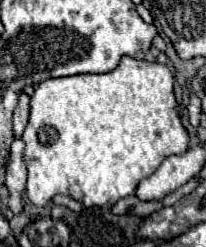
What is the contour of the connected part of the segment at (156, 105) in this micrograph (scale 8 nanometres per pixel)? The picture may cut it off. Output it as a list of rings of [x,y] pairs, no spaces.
[[[123,57],[121,63],[109,73],[97,73],[97,75],[85,73],[85,75],[73,75],[73,77],[61,77],[61,79],[47,79],[47,81],[39,83],[35,87],[33,97],[31,97],[29,123],[27,123],[21,139],[25,143],[23,159],[27,163],[27,197],[37,207],[45,207],[55,195],[67,195],[67,197],[83,203],[85,207],[111,207],[119,199],[133,195],[133,191],[137,189],[137,183],[145,177],[149,177],[163,163],[165,157],[181,155],[189,149],[187,131],[181,125],[179,115],[177,115],[177,101],[175,101],[175,95],[173,95],[173,73],[165,65],[149,63],[149,61],[137,61],[133,57]]]

